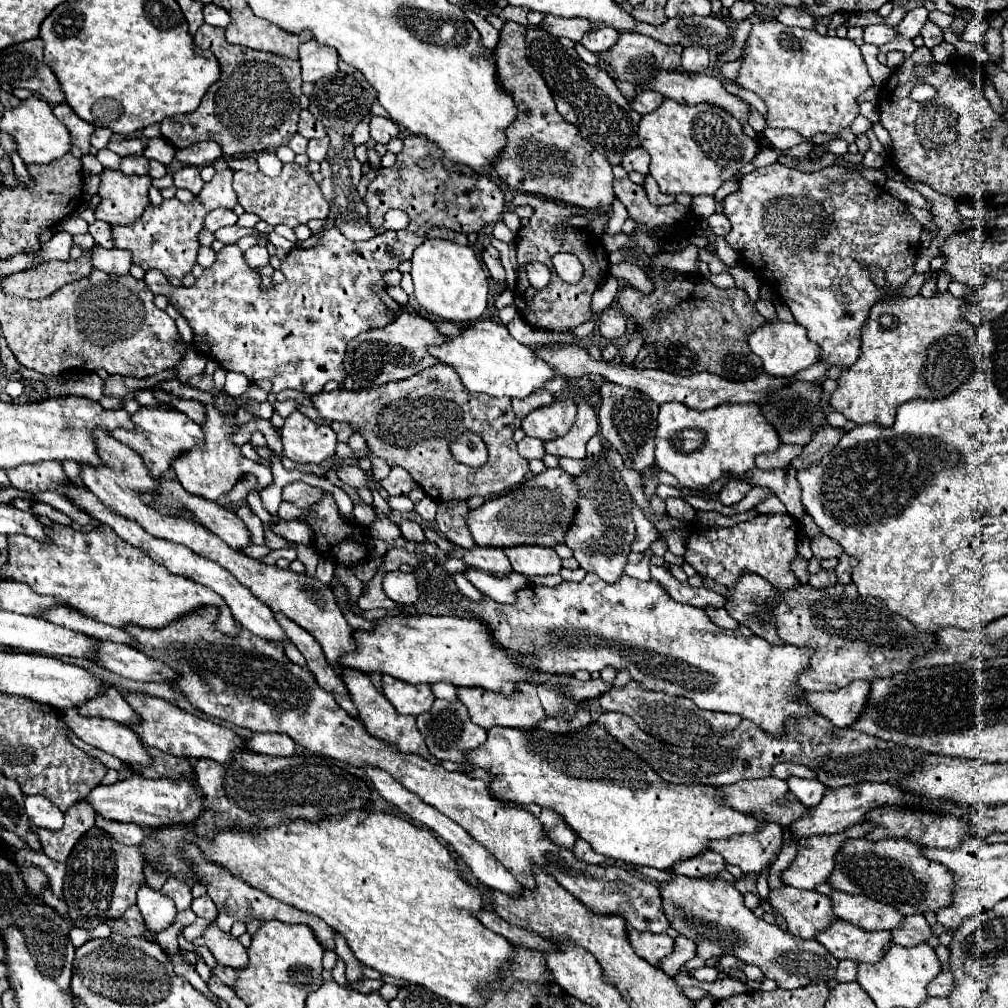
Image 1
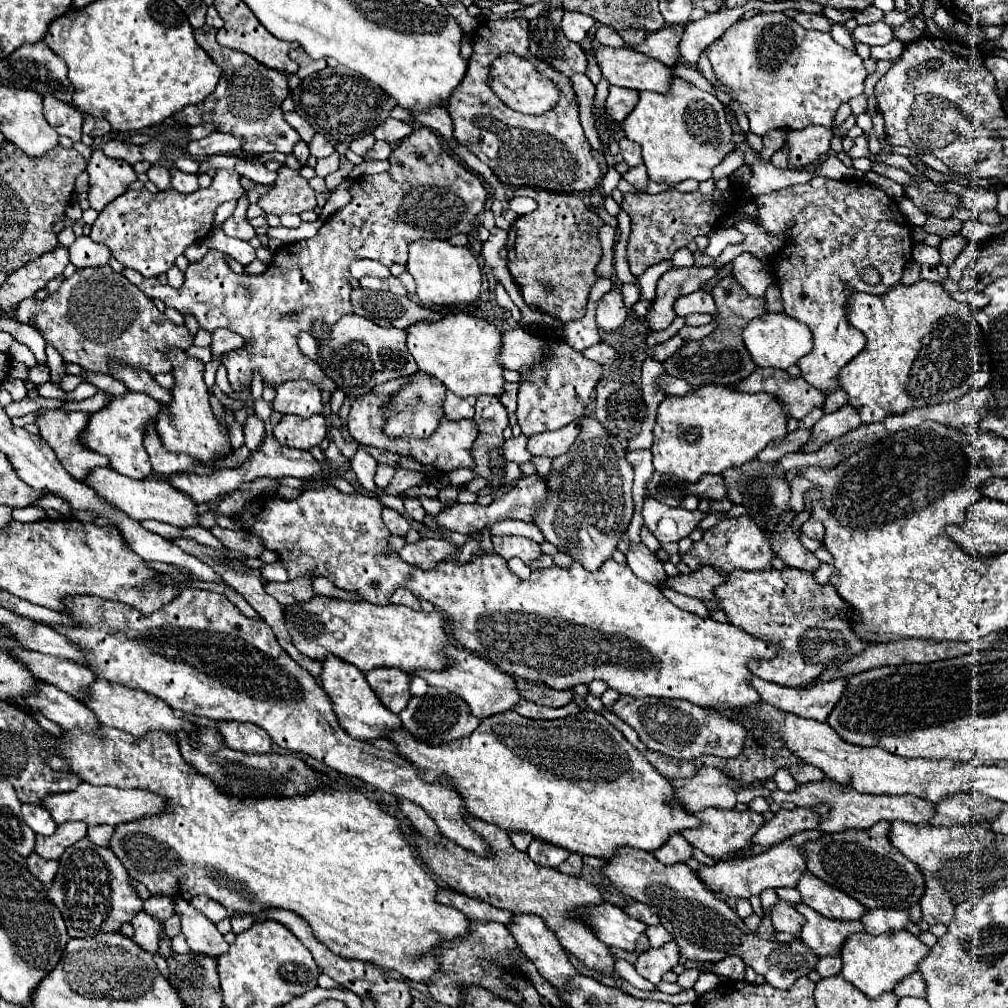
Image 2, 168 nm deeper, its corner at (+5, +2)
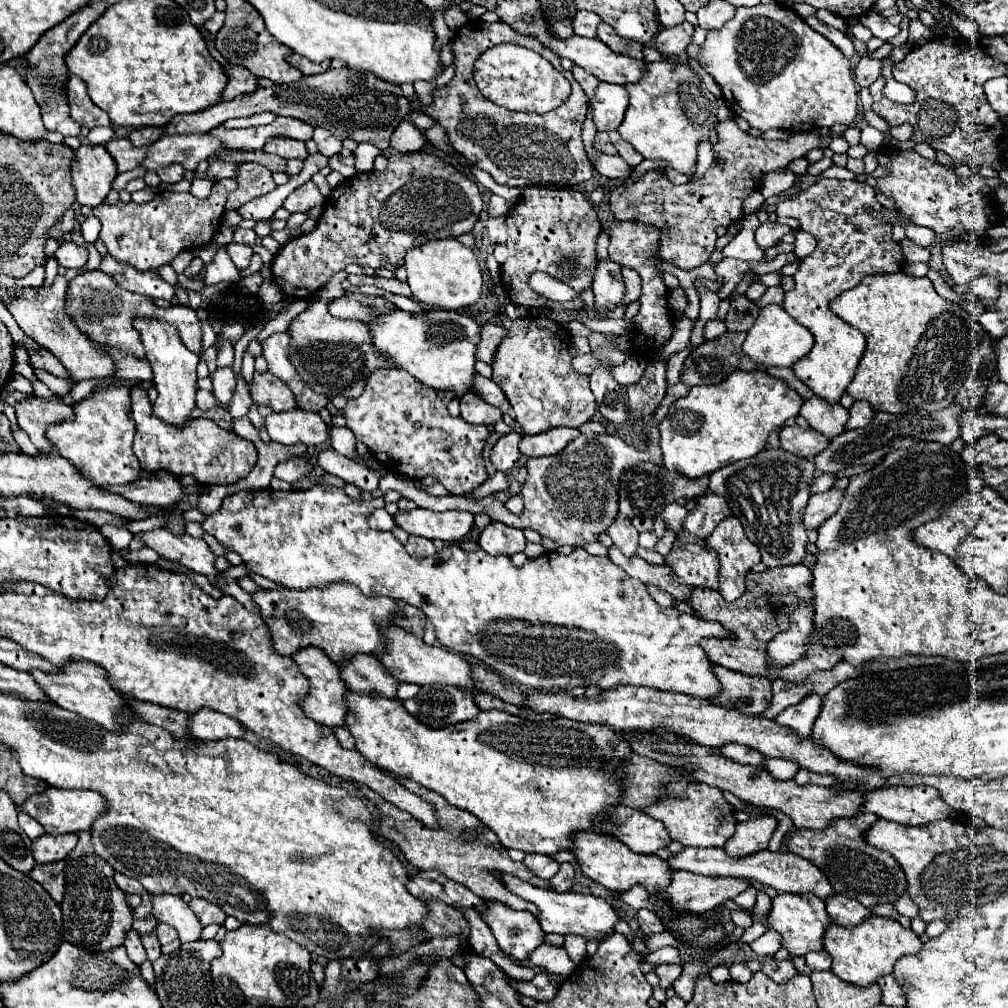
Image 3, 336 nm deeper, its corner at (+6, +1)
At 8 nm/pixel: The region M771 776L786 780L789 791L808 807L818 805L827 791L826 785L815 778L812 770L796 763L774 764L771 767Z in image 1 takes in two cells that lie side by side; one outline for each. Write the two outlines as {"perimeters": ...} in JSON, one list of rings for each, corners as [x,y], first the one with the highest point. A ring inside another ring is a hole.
{"perimeters":[[[[790,762],[774,764],[774,767],[771,767],[771,776],[782,780],[788,780],[790,777],[800,777],[805,779],[815,778],[815,774],[812,770]]],[[[790,777],[786,780],[786,784],[789,787],[789,791],[808,807],[818,805],[827,791],[826,785],[818,781],[818,778]]]]}

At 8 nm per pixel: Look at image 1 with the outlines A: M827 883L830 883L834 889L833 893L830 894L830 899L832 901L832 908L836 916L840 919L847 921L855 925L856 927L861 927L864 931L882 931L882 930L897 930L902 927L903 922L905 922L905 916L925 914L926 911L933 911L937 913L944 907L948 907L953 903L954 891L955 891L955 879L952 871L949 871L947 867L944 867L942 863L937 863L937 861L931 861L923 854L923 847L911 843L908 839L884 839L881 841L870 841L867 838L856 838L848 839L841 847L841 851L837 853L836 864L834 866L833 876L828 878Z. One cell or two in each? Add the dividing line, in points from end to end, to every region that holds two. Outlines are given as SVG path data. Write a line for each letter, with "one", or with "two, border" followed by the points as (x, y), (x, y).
A: two, border (834, 890), (843, 890), (851, 894), (865, 894), (881, 902), (892, 904), (905, 915)

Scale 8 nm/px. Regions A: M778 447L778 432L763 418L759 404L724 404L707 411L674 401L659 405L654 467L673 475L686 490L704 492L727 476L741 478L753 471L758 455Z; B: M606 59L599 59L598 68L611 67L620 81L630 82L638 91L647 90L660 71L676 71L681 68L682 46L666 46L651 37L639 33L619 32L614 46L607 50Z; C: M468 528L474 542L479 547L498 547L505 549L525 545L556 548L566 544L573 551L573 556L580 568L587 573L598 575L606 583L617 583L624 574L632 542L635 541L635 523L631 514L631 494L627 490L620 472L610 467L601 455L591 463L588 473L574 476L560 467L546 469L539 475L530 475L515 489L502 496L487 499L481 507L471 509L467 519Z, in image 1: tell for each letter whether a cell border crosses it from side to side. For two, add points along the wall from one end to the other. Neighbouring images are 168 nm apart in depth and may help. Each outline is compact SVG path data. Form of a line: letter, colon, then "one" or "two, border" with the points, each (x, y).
A: one
B: one
C: two, border (577, 476), (580, 499), (577, 502), (576, 516), (565, 533), (565, 543)

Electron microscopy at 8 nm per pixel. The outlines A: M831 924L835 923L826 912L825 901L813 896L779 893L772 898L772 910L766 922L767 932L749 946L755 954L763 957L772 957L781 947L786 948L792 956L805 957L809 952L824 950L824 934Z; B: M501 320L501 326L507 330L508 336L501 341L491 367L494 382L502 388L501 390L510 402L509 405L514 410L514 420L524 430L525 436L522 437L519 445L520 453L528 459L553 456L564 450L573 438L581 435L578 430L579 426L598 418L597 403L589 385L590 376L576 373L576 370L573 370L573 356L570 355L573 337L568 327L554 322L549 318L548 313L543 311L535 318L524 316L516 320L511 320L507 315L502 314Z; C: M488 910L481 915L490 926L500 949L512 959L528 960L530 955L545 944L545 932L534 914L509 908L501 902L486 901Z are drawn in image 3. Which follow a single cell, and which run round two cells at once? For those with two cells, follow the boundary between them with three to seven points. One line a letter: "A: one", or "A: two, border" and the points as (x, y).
A: two, border (767, 929), (772, 928), (780, 935), (782, 946)
B: two, border (577, 428), (557, 426), (540, 433), (525, 434)
C: one

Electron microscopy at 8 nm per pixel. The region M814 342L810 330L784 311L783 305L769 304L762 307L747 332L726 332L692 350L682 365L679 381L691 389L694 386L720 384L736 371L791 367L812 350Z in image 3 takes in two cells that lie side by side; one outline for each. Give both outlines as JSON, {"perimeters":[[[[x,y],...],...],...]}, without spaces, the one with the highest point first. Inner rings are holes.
{"perimeters":[[[[769,304],[763,306],[756,318],[754,325],[747,330],[747,336],[742,344],[742,351],[759,369],[768,367],[791,367],[804,358],[814,347],[814,336],[810,330],[796,322],[788,312],[783,310],[783,305]]],[[[744,331],[726,332],[718,338],[704,342],[698,348],[696,347],[696,350],[692,350],[686,357],[679,374],[679,381],[691,389],[694,386],[720,384],[736,371],[753,372],[753,370],[759,369],[757,364],[742,351],[742,344],[746,336],[747,332]]]]}

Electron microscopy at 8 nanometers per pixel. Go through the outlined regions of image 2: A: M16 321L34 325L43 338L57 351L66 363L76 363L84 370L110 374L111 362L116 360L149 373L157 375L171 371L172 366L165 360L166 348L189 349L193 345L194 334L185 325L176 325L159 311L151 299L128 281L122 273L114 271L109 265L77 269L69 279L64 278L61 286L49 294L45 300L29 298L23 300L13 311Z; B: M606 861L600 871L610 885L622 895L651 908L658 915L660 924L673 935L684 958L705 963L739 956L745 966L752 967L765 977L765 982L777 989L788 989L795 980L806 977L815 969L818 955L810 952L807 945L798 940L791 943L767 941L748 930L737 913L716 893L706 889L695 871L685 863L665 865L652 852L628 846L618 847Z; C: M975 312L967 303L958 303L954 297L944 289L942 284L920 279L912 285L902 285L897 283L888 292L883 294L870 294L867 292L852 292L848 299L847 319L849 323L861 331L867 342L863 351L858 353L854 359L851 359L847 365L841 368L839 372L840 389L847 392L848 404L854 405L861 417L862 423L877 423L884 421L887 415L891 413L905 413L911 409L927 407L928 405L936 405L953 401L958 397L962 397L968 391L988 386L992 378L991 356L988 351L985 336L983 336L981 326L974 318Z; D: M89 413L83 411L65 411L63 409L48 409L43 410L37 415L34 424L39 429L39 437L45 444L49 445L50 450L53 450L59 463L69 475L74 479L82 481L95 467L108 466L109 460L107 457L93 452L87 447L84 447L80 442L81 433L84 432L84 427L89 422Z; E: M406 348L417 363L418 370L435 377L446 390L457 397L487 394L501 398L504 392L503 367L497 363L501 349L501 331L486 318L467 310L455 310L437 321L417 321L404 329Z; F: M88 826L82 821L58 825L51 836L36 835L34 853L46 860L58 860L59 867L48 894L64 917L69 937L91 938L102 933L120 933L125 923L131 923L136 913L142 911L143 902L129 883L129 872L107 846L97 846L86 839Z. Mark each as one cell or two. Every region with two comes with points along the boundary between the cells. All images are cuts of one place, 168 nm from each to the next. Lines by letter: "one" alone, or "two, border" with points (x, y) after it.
A: one
B: one
C: one
D: one
E: one
F: two, border (85, 838), (81, 838), (75, 844), (69, 846), (57, 859)

